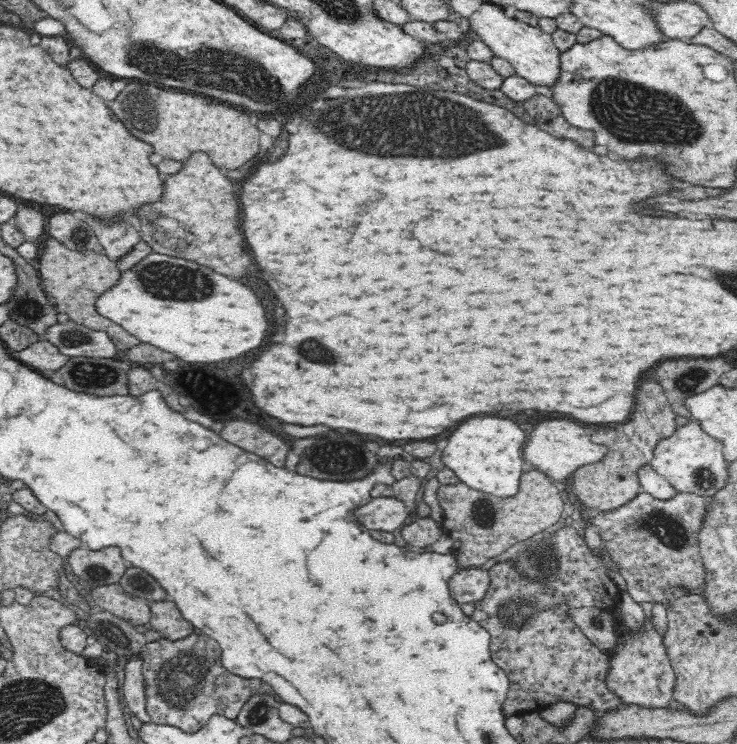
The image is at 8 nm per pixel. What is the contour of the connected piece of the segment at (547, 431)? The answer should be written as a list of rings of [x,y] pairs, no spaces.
[[[546,420],[536,424],[528,444],[524,446],[524,458],[532,462],[536,470],[544,473],[550,481],[561,480],[563,483],[578,467],[601,461],[607,452],[608,447],[594,444],[590,440],[590,434],[584,426],[570,420]]]

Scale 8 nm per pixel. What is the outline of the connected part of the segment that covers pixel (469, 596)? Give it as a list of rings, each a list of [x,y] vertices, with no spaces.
[[[480,567],[460,568],[449,580],[451,597],[459,603],[477,603],[484,598],[490,584],[487,570]]]

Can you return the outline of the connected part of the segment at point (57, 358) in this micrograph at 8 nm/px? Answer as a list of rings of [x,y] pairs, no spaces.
[[[43,338],[21,351],[9,351],[10,357],[20,361],[23,365],[30,367],[36,372],[46,372],[46,370],[60,370],[72,356],[62,352],[50,341]]]

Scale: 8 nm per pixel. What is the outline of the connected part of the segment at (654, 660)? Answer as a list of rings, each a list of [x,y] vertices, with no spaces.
[[[646,619],[646,630],[638,631],[636,636],[626,634],[620,626],[617,628],[621,641],[618,650],[610,661],[608,672],[608,689],[628,705],[638,705],[648,708],[667,708],[673,700],[672,689],[676,685],[676,676],[663,637],[659,634],[650,619]]]

